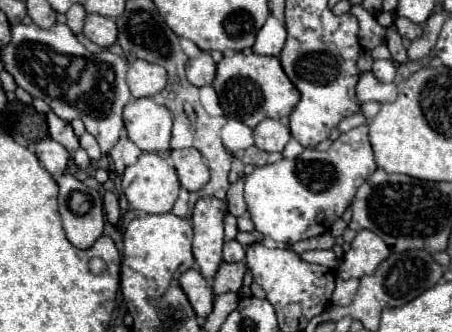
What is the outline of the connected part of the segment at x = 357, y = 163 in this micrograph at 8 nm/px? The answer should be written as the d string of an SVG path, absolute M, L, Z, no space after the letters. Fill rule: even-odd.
M367 125L341 133L341 137L331 143L329 151L307 147L295 159L281 159L273 165L257 167L245 179L245 201L255 229L273 241L287 245L323 235L337 219L341 219L363 179L375 169L377 163L369 143Z

